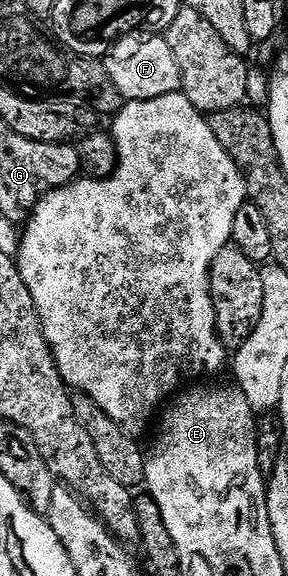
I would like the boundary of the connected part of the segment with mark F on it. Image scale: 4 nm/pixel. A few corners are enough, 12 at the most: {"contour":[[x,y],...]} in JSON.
{"contour":[[142,29],[103,62],[126,101],[181,91],[164,34]]}

